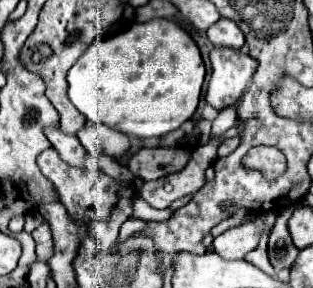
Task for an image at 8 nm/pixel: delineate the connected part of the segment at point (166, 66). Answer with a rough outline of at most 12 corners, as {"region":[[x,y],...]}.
{"region":[[174,21],[96,39],[68,97],[96,125],[164,137],[204,61]]}

